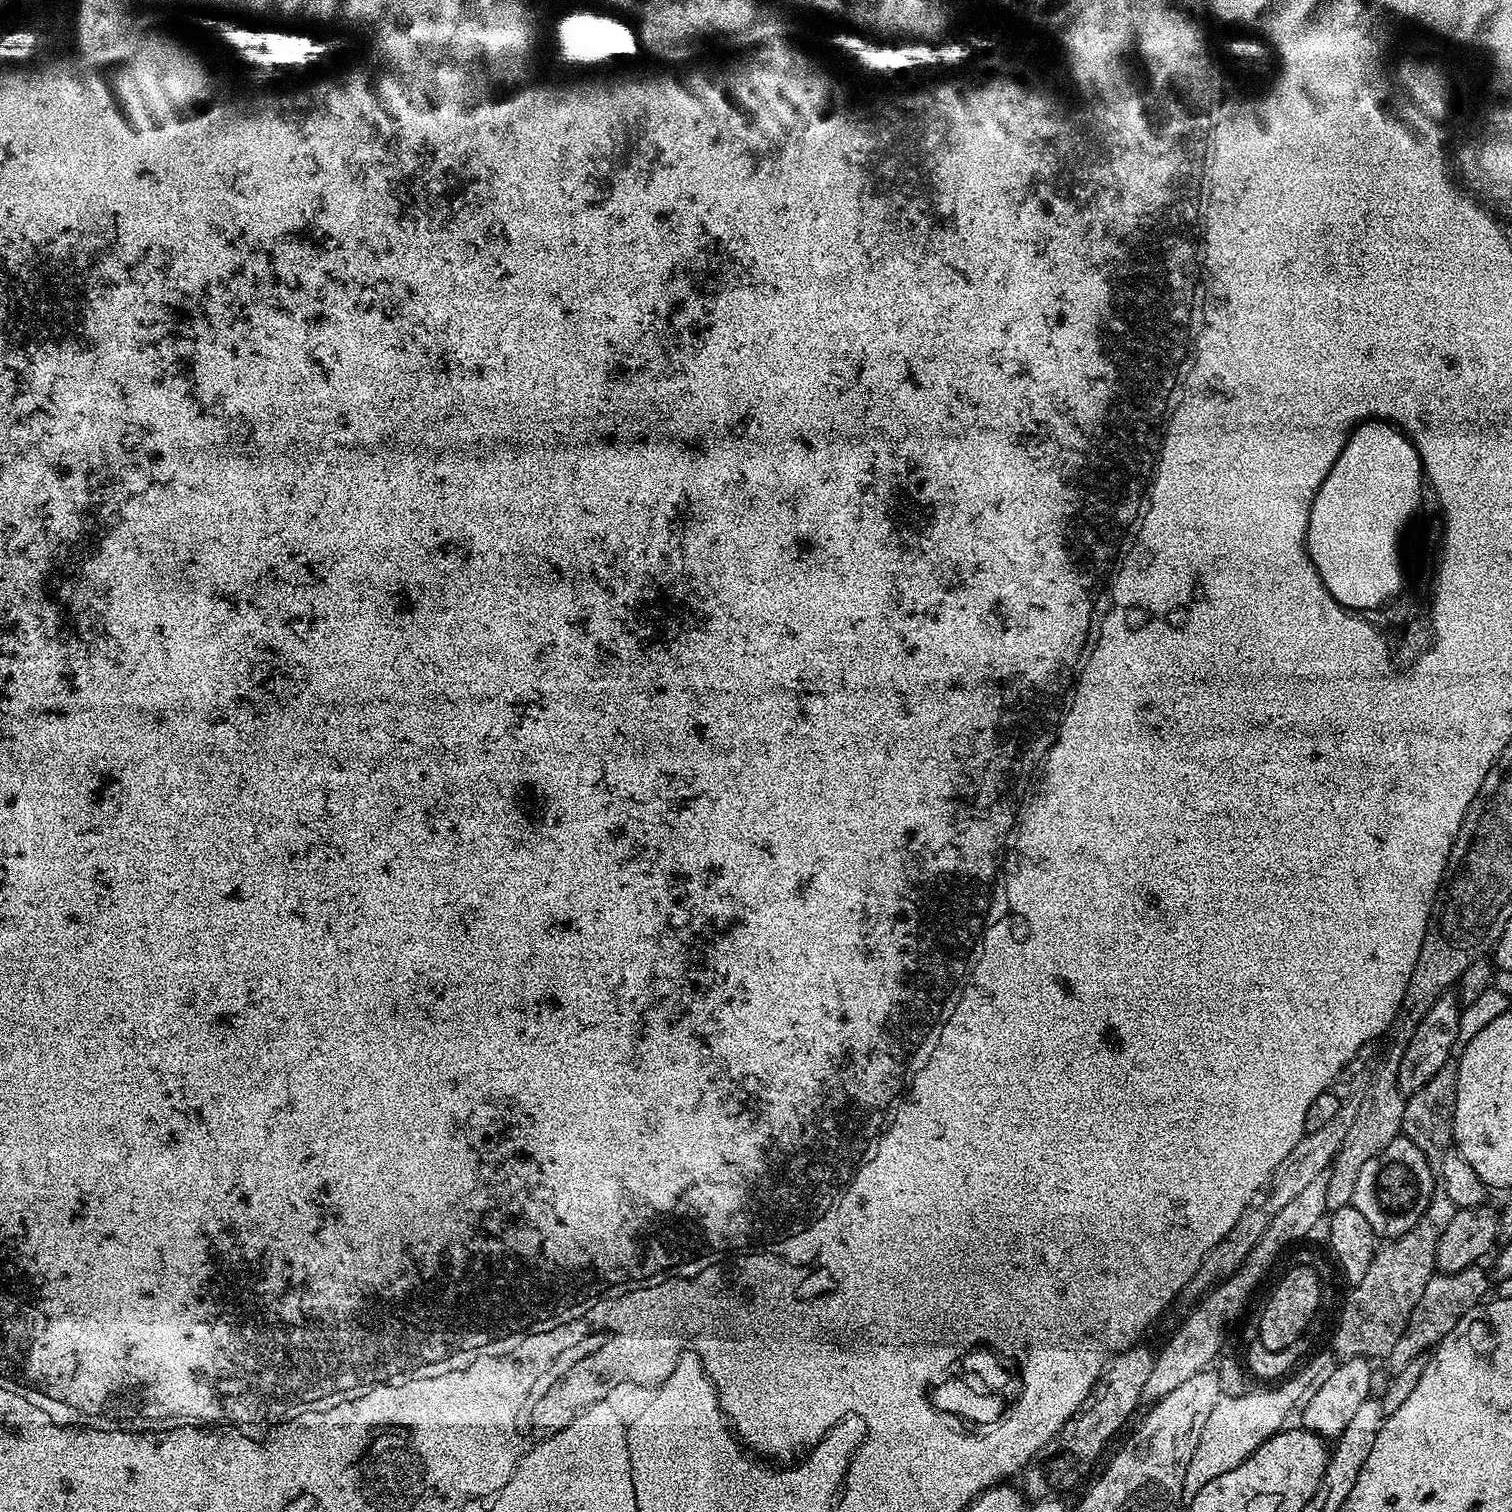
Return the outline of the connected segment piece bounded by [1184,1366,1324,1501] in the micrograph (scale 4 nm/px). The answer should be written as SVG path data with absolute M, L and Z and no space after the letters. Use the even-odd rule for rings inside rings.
M1308 1366L1297 1376L1291 1375L1277 1383L1277 1388L1264 1388L1261 1392L1250 1390L1241 1396L1221 1395L1214 1410L1210 1410L1210 1418L1206 1418L1206 1427L1198 1438L1194 1458L1190 1458L1190 1466L1186 1466L1184 1500L1192 1500L1194 1494L1198 1494L1202 1486L1206 1486L1206 1482L1214 1482L1214 1478L1234 1470L1234 1466L1243 1462L1246 1456L1254 1454L1254 1450L1262 1446L1262 1442L1269 1440L1275 1432L1281 1431L1289 1423L1288 1415L1295 1410L1296 1403L1298 1408L1321 1379L1323 1372L1318 1366Z

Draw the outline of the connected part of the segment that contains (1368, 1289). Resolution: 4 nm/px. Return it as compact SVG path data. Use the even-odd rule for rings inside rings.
M1433 1202L1410 1231L1377 1247L1370 1270L1366 1270L1366 1278L1362 1278L1362 1282L1358 1282L1345 1298L1340 1321L1336 1324L1332 1344L1340 1358L1384 1358L1390 1350L1394 1350L1394 1342L1398 1342L1406 1330L1410 1314L1418 1298L1422 1298L1426 1282L1434 1275L1436 1243L1450 1218L1454 1218L1456 1209L1455 1204Z

